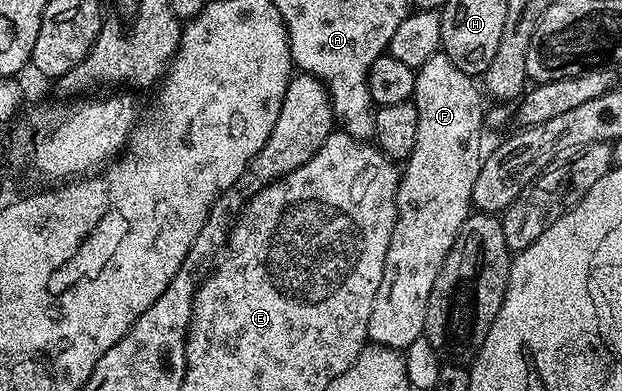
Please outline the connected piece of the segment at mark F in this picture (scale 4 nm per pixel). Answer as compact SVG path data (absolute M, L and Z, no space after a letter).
M432 55L426 65L415 68L415 73L414 102L418 109L418 141L414 141L414 149L402 167L400 184L396 190L396 224L390 237L390 249L386 249L382 285L378 285L374 309L370 309L368 322L369 340L377 347L393 349L407 349L416 338L424 335L430 289L434 289L434 281L462 225L473 210L472 190L482 162L480 130L485 130L486 127L486 103L480 100L482 91L477 80L462 73L462 69L458 69L458 65L454 65L448 55Z

